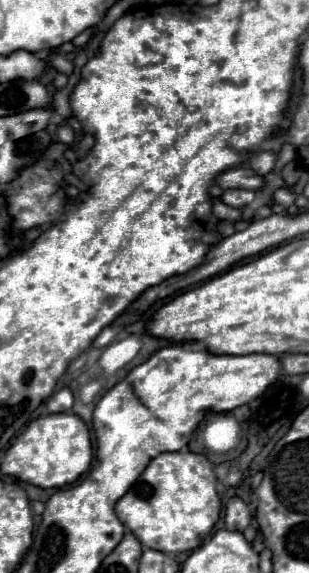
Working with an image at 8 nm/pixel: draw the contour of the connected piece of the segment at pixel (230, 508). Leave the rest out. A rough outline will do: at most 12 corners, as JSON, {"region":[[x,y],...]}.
{"region":[[240,498],[226,504],[226,528],[244,532],[250,526],[248,506]]}

